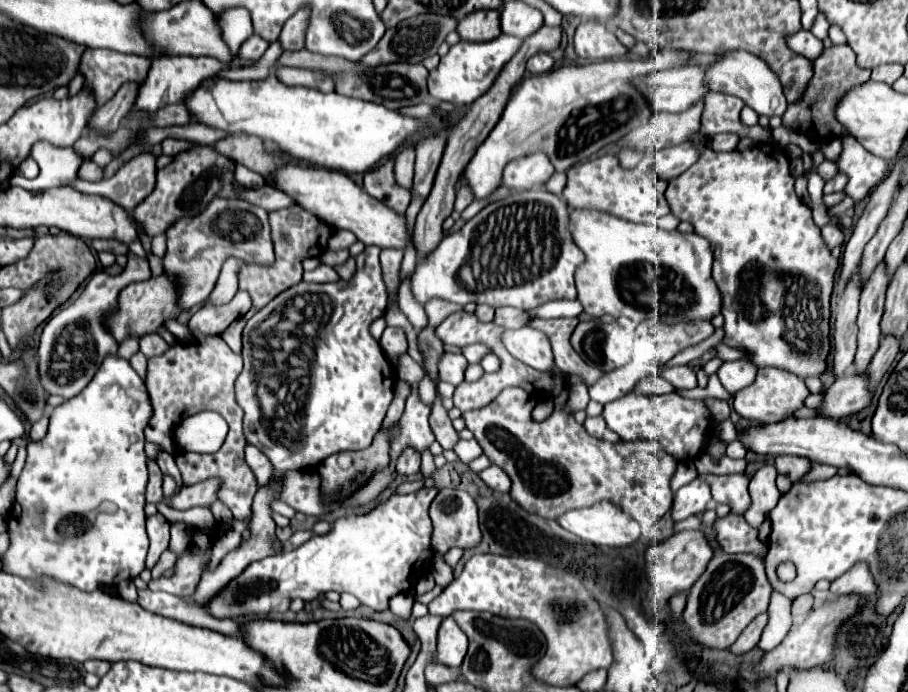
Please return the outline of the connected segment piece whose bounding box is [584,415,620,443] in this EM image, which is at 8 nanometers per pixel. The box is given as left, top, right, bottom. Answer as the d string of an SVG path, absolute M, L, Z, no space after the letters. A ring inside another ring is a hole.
M598 415L598 417L586 417L584 427L586 427L586 431L590 435L594 435L598 439L606 439L606 441L612 441L612 443L620 439L616 433L612 433L612 429L608 429L608 425L606 425L606 421L604 421L602 415Z

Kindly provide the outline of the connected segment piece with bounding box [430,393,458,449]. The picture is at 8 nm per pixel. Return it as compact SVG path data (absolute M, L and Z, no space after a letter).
M436 393L436 399L432 403L432 413L430 413L430 427L434 431L436 441L444 449L452 449L458 441L458 433L452 427L452 421L448 417L448 411L442 407L442 397Z

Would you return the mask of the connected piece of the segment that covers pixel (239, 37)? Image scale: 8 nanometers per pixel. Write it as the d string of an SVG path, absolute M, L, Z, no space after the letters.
M230 7L230 9L222 11L220 15L216 13L214 17L220 27L224 43L228 45L232 55L236 55L240 45L254 33L250 13L246 11L246 7Z

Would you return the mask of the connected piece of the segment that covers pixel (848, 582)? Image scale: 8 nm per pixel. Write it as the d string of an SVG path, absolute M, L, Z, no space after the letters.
M858 561L856 567L848 569L848 573L840 575L830 585L830 593L842 595L842 593L862 593L862 595L876 595L878 587L874 581L874 575L870 573L868 565L864 561Z

